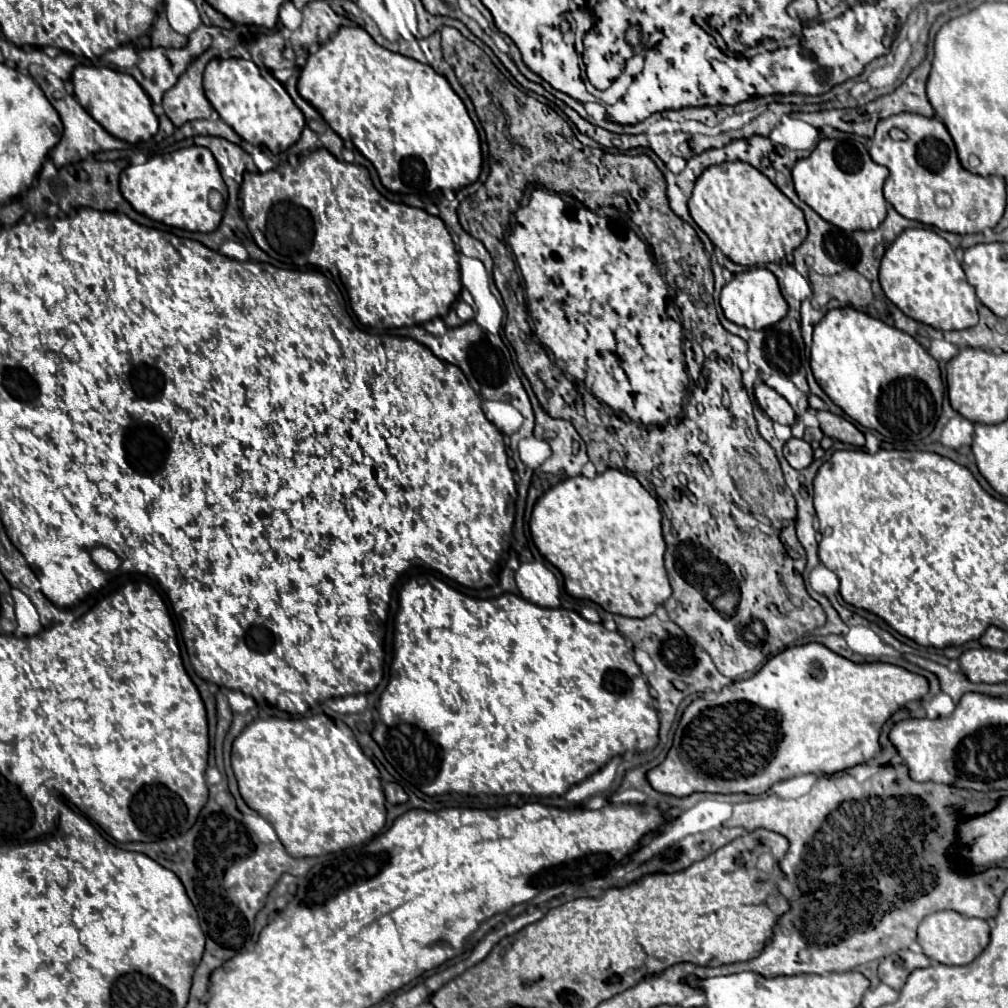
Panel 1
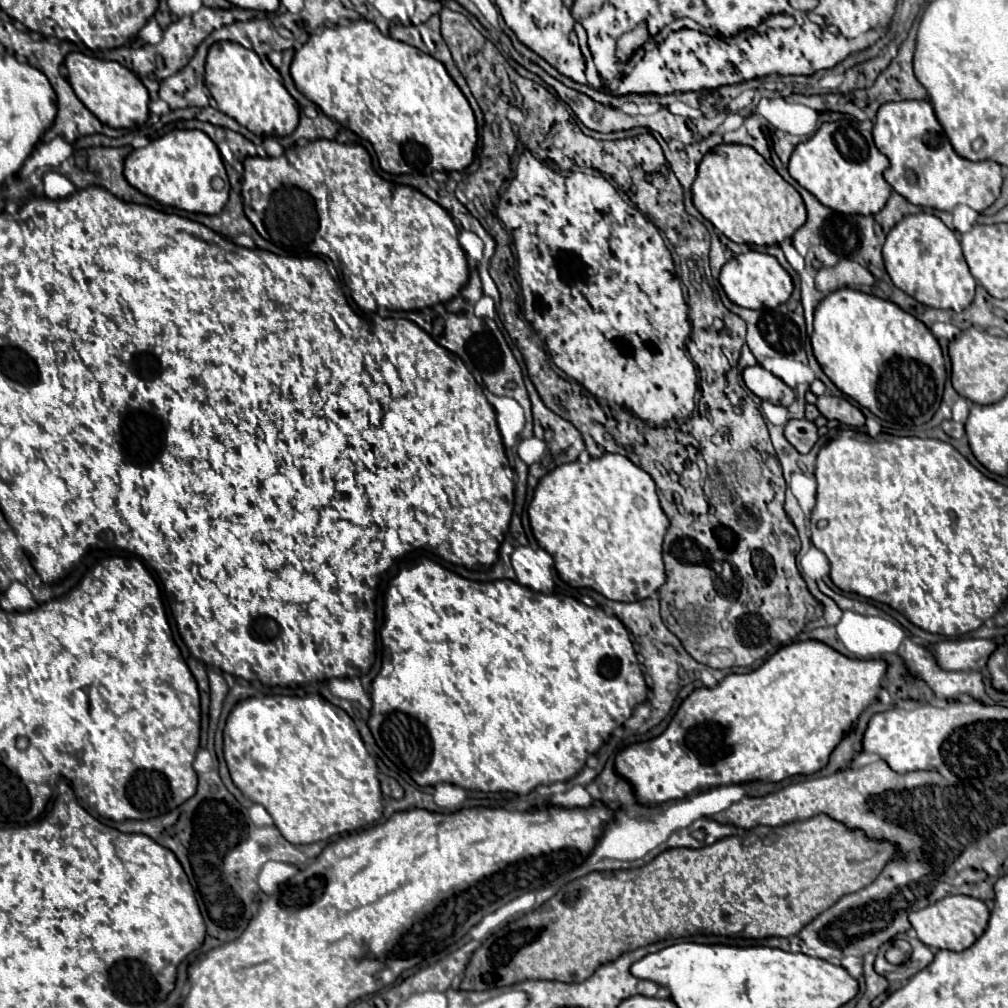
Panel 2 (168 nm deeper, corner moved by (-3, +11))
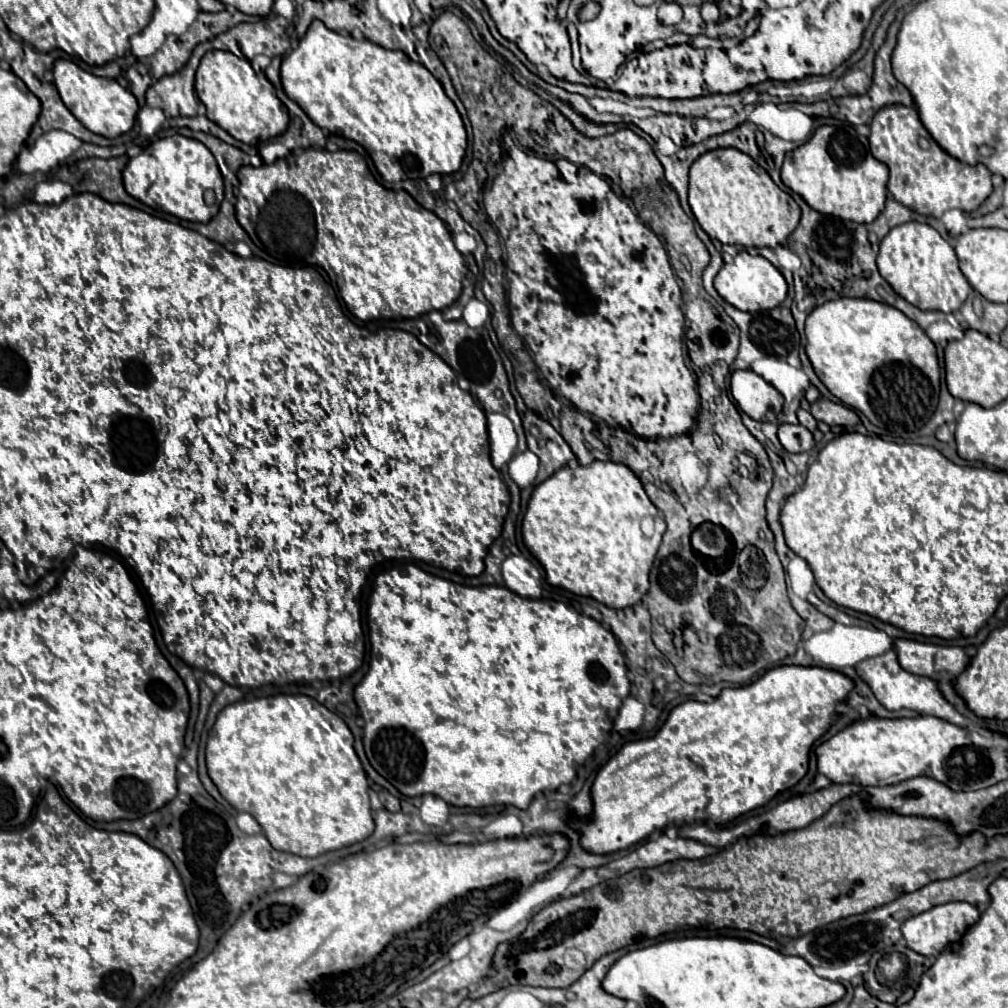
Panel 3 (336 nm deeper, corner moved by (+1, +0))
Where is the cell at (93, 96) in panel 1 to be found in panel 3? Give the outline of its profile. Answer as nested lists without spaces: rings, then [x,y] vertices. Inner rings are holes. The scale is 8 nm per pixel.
[[[58,59],[54,63],[52,75],[54,75],[54,85],[60,93],[60,99],[64,101],[68,111],[92,133],[102,135],[102,137],[118,137],[130,131],[130,127],[134,125],[138,103],[134,95],[128,89],[124,89],[116,79],[96,77],[66,59]]]

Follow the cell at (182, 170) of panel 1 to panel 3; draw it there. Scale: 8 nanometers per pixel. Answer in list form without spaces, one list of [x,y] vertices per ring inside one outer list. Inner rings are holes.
[[[172,135],[150,143],[140,155],[128,161],[122,171],[122,179],[126,191],[138,201],[156,211],[164,211],[178,219],[194,223],[208,223],[216,215],[218,205],[224,199],[224,181],[214,155],[210,155],[210,149],[206,145],[184,135]],[[206,189],[212,189],[216,193],[216,205],[212,207],[208,207],[202,199]]]

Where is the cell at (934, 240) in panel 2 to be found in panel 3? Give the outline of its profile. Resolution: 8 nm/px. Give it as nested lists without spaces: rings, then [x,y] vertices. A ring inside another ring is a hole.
[[[908,221],[892,227],[888,235],[880,241],[876,265],[880,269],[880,275],[890,283],[890,287],[922,311],[958,311],[972,289],[958,267],[954,247],[944,241],[934,227],[926,223]]]

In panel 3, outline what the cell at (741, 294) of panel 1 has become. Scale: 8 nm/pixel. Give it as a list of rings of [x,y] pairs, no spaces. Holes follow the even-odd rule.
[[[740,251],[732,259],[732,263],[724,263],[724,267],[714,277],[714,287],[730,305],[750,313],[778,307],[786,299],[788,289],[782,273],[768,259],[764,259],[762,255],[750,255],[748,251]]]

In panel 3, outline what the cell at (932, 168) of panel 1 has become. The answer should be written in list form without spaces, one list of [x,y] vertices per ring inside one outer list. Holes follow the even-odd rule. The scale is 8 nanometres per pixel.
[[[882,107],[882,111],[878,111],[872,119],[868,137],[870,151],[878,161],[888,165],[888,191],[896,197],[896,201],[916,213],[932,217],[942,217],[948,209],[960,209],[968,213],[978,209],[980,203],[992,193],[992,173],[982,163],[966,165],[954,159],[934,139],[930,139],[930,149],[920,149],[918,135],[928,137],[928,131],[924,129],[914,107]]]

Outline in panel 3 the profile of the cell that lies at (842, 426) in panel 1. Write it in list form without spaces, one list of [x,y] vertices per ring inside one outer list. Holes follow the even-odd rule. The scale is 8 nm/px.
[[[820,397],[816,403],[812,403],[810,413],[814,415],[816,421],[824,421],[830,427],[832,425],[844,425],[844,427],[852,429],[860,421],[858,415],[850,407],[846,407],[842,403],[834,403],[834,401],[824,399],[824,397]]]

